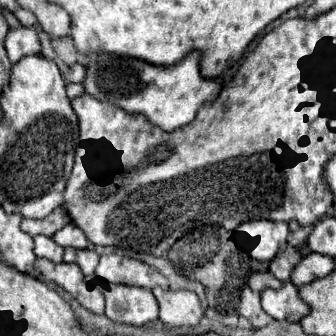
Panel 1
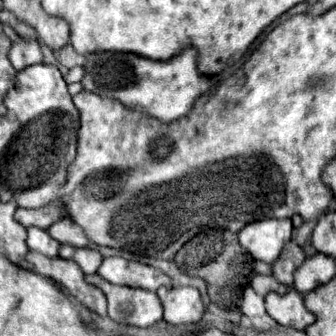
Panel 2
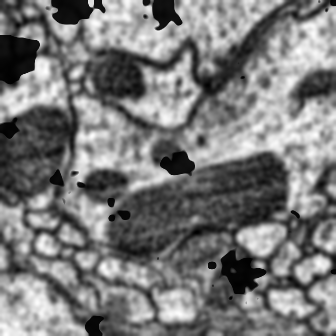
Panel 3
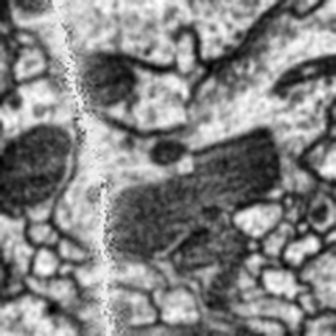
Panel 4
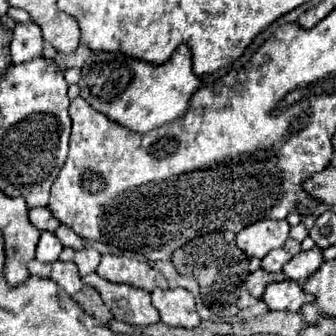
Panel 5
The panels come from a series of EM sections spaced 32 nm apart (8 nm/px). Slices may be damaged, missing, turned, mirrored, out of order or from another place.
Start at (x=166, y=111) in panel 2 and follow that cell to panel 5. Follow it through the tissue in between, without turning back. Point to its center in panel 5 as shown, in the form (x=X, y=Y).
(x=140, y=96)

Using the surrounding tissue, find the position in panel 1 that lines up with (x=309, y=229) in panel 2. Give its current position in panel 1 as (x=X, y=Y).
(x=305, y=233)

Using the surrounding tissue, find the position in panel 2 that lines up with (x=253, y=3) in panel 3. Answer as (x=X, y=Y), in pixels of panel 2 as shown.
(x=261, y=5)

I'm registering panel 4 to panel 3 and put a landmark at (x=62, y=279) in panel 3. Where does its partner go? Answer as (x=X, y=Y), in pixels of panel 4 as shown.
(x=61, y=299)

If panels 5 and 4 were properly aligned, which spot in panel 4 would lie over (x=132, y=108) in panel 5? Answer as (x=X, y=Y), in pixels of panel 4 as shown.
(x=132, y=112)

